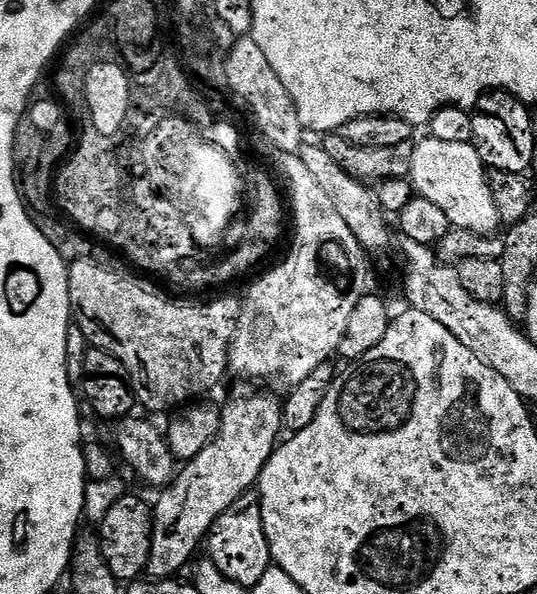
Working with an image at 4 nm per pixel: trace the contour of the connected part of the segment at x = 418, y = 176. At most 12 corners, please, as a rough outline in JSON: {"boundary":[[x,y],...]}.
{"boundary":[[425,136],[410,184],[449,226],[501,228],[484,161],[471,143]]}

